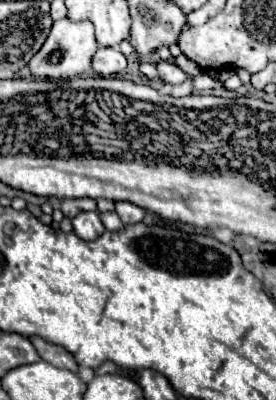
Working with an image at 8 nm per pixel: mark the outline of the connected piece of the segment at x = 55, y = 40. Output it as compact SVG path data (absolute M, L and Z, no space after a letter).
M55 20L53 28L43 44L43 48L37 52L37 56L29 62L31 74L37 78L49 78L49 80L71 80L81 74L91 72L91 58L97 52L99 44L95 40L93 24L89 20Z

